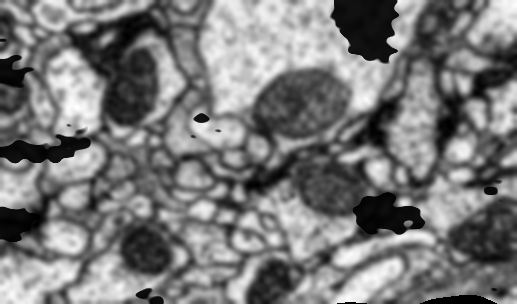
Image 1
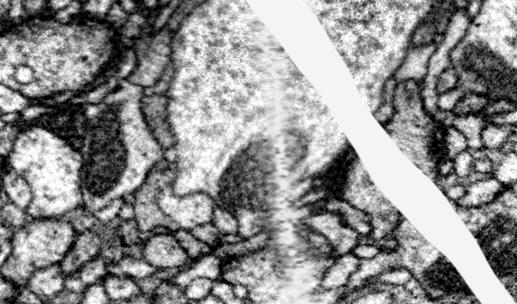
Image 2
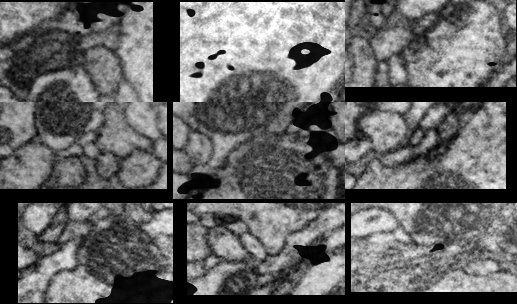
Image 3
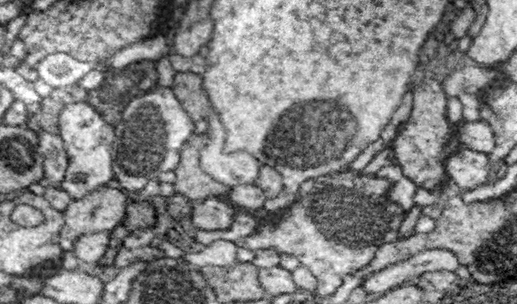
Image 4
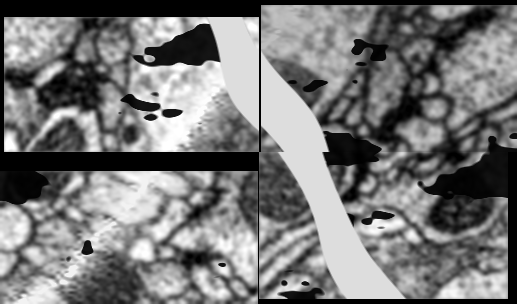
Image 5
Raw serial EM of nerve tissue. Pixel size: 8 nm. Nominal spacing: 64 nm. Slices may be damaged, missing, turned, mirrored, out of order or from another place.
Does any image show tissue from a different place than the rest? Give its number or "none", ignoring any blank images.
none

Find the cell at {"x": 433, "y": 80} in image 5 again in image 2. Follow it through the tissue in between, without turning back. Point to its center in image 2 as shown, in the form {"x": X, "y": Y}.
{"x": 493, "y": 56}

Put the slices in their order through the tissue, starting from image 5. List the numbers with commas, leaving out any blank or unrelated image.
5, 3, 4, 1, 2

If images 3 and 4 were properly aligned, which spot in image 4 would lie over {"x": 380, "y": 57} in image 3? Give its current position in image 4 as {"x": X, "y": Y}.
{"x": 450, "y": 99}

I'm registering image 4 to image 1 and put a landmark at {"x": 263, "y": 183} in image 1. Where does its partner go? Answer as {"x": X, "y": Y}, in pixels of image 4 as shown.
{"x": 280, "y": 220}

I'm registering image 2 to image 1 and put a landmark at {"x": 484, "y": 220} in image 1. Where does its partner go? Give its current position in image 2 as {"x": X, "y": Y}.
{"x": 483, "y": 237}

